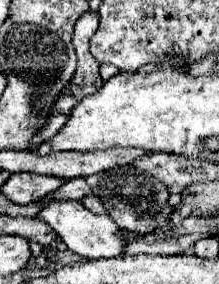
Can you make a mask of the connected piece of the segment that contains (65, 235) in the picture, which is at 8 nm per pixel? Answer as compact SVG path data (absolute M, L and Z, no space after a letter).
M64 200L62 204L48 204L42 210L42 216L38 216L38 220L48 222L56 230L56 234L62 238L62 242L68 246L68 250L86 258L86 260L124 256L124 248L128 244L124 240L124 232L114 224L114 220L110 220L110 216L92 214L78 200L76 202L74 200Z

